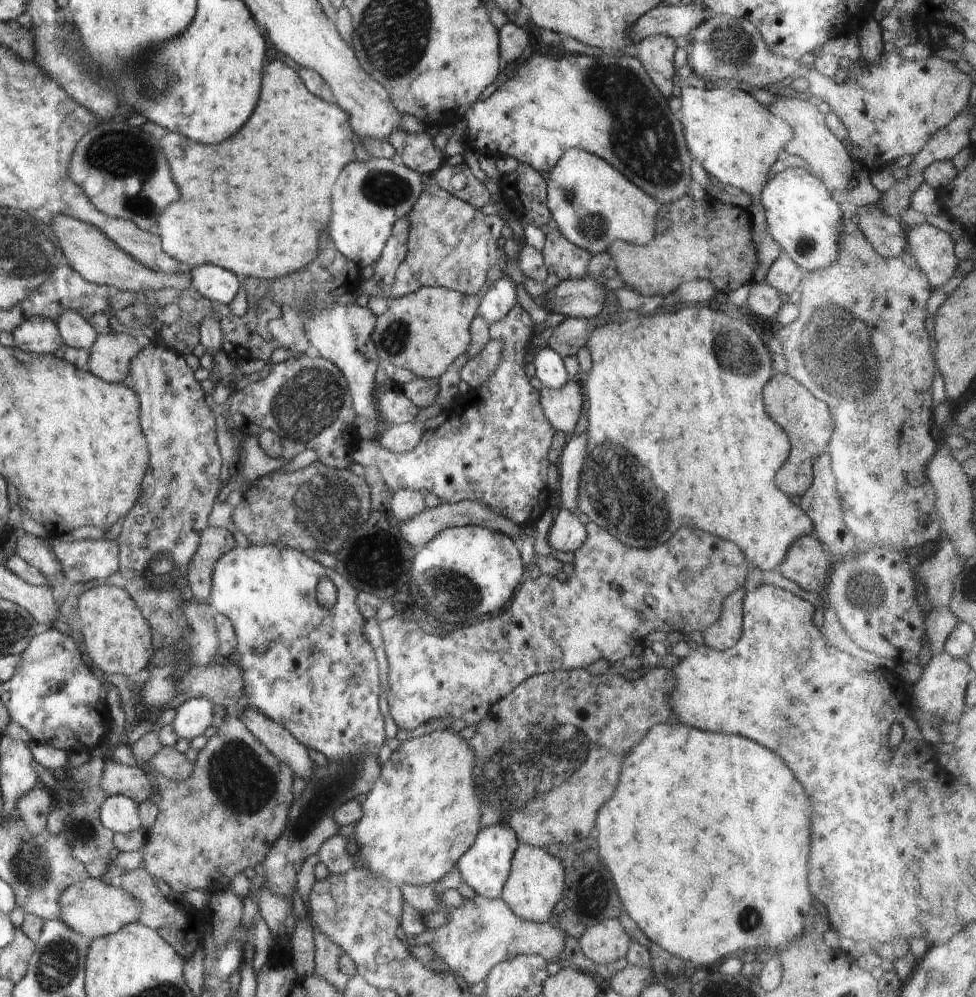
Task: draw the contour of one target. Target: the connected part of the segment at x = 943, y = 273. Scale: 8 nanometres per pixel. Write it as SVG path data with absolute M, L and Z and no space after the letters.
M930 223L912 227L908 232L906 247L920 270L926 274L933 290L944 286L958 269L959 260L954 253L952 236Z

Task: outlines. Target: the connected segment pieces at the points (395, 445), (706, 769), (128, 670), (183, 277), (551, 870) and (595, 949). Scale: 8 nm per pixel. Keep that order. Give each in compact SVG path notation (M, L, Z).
M421 421L385 426L381 428L380 442L382 448L388 452L398 454L412 452L426 431L427 429Z
M656 724L648 734L632 746L628 756L622 762L620 780L614 796L600 808L598 818L598 848L604 866L608 868L616 892L628 912L628 916L638 924L638 928L658 946L670 954L679 956L684 961L690 960L703 968L719 964L726 954L736 950L754 950L756 946L764 950L774 948L778 952L788 950L799 939L807 928L804 928L804 916L810 910L812 894L808 890L808 842L810 842L810 806L806 808L806 796L802 786L792 778L792 772L776 754L768 748L746 740L742 736L724 736L708 734L700 730L690 730L682 724Z
M96 584L80 594L77 613L87 654L102 673L132 676L150 664L150 659L155 653L151 628L126 589Z
M56 214L52 224L59 238L60 250L68 260L69 265L79 271L90 283L98 285L114 286L118 290L128 292L146 292L146 290L162 290L162 288L174 288L174 290L188 290L190 288L190 270L181 266L178 272L168 274L168 272L156 272L140 262L136 262L131 254L128 254L123 248L116 246L112 239L99 229L92 226L91 223L72 218L64 214Z
M519 844L512 857L511 871L504 885L501 899L521 918L546 922L564 890L564 870L552 850Z
M616 918L586 927L579 943L582 954L595 964L612 964L627 955L631 939Z

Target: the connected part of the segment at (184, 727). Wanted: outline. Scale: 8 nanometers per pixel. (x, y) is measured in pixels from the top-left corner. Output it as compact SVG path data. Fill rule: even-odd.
M205 698L188 699L176 710L172 728L177 738L192 740L204 734L204 730L212 724L214 704Z

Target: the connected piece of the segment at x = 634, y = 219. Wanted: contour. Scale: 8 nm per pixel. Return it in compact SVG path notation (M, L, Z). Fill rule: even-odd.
M572 148L550 170L547 207L568 242L592 255L607 252L614 240L646 245L656 234L658 204L594 154Z

